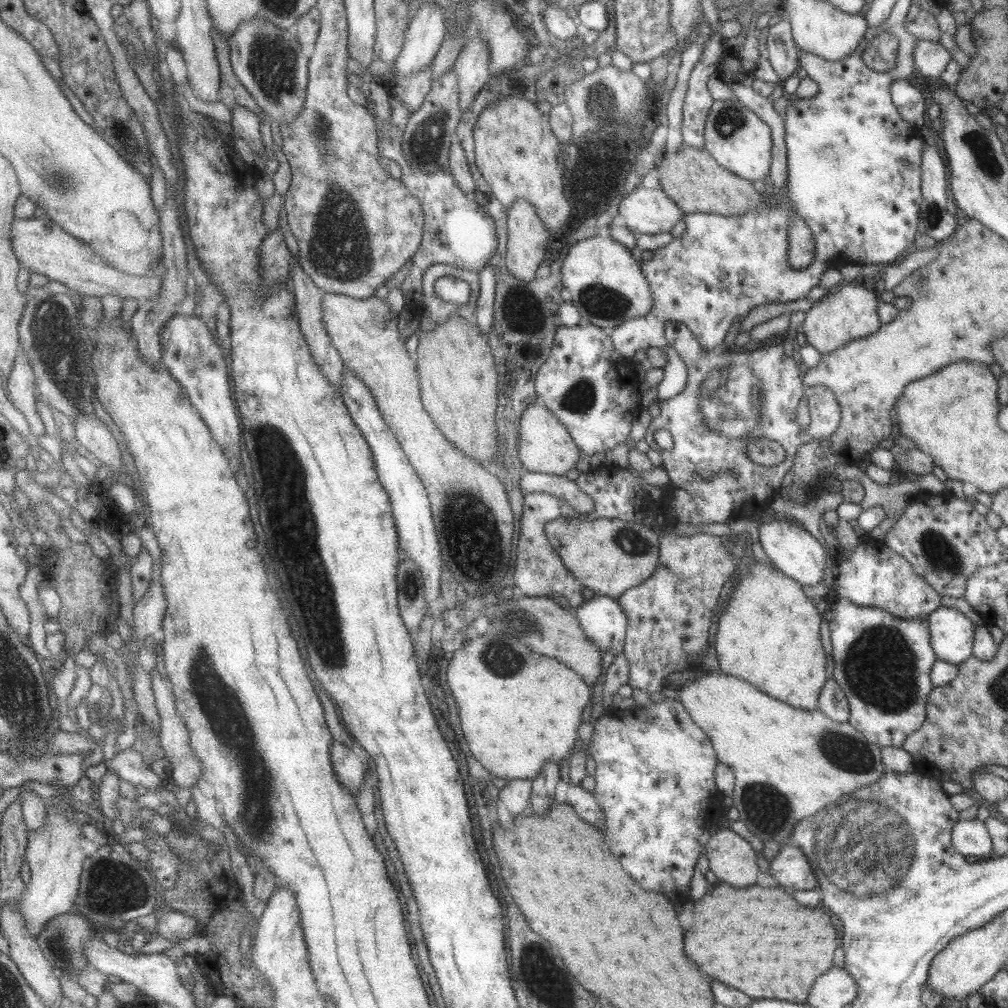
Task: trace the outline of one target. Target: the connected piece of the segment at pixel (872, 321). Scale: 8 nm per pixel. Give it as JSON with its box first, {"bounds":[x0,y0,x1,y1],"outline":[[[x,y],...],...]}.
{"bounds":[799,281,880,354],"outline":[[[843,281],[829,294],[812,304],[806,312],[804,321],[799,325],[807,344],[820,354],[829,354],[836,348],[855,338],[869,336],[880,327],[877,315],[878,296],[871,290],[854,286]]]}

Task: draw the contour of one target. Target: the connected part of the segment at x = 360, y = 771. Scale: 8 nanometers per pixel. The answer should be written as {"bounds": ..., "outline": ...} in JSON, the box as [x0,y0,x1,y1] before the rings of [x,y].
{"bounds":[332,740,368,795],"outline":[[[335,740],[332,755],[334,771],[338,773],[343,787],[353,795],[363,788],[368,773],[368,764],[365,764],[355,752],[355,748]]]}

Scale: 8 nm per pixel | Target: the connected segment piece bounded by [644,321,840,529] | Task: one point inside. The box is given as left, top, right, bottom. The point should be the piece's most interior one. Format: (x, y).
(732, 396)

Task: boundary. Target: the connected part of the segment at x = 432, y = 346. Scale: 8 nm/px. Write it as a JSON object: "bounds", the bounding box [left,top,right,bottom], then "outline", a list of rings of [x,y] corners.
{"bounds":[416,316,499,466],"outline":[[[451,316],[432,331],[419,330],[416,350],[422,401],[435,424],[457,448],[485,466],[498,450],[499,372],[494,349],[479,325]]]}

